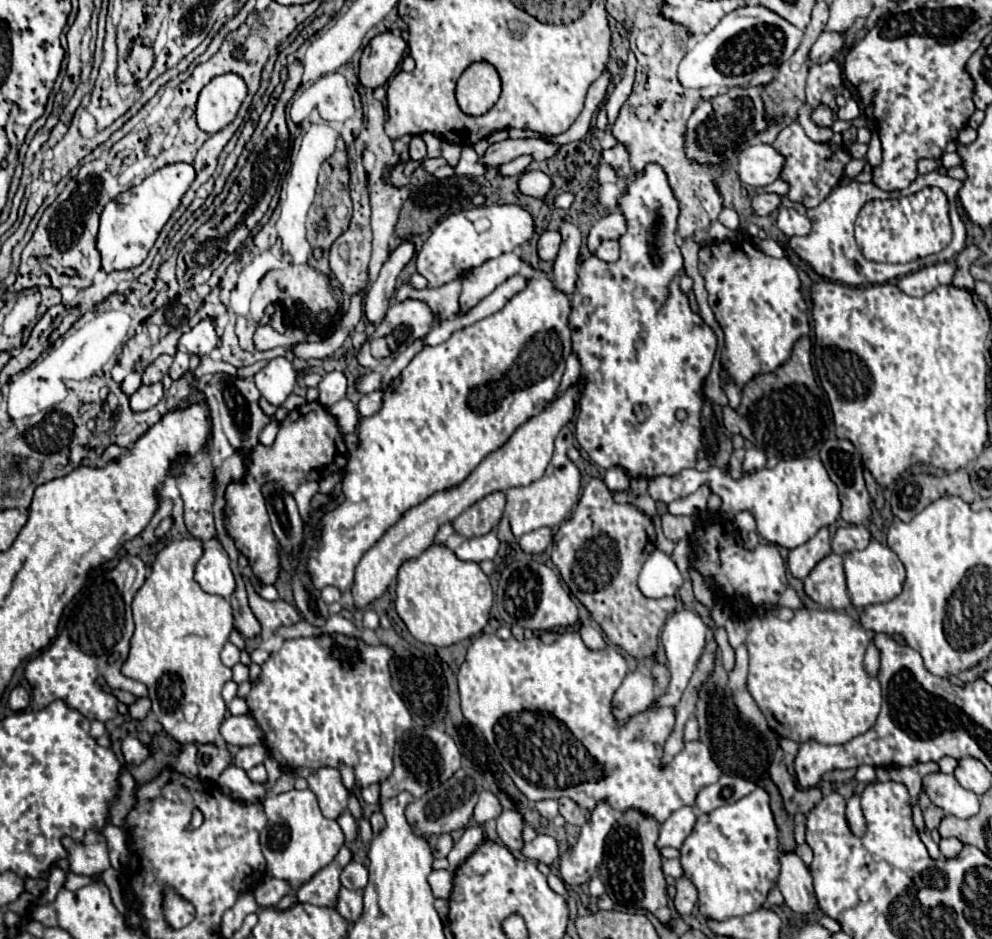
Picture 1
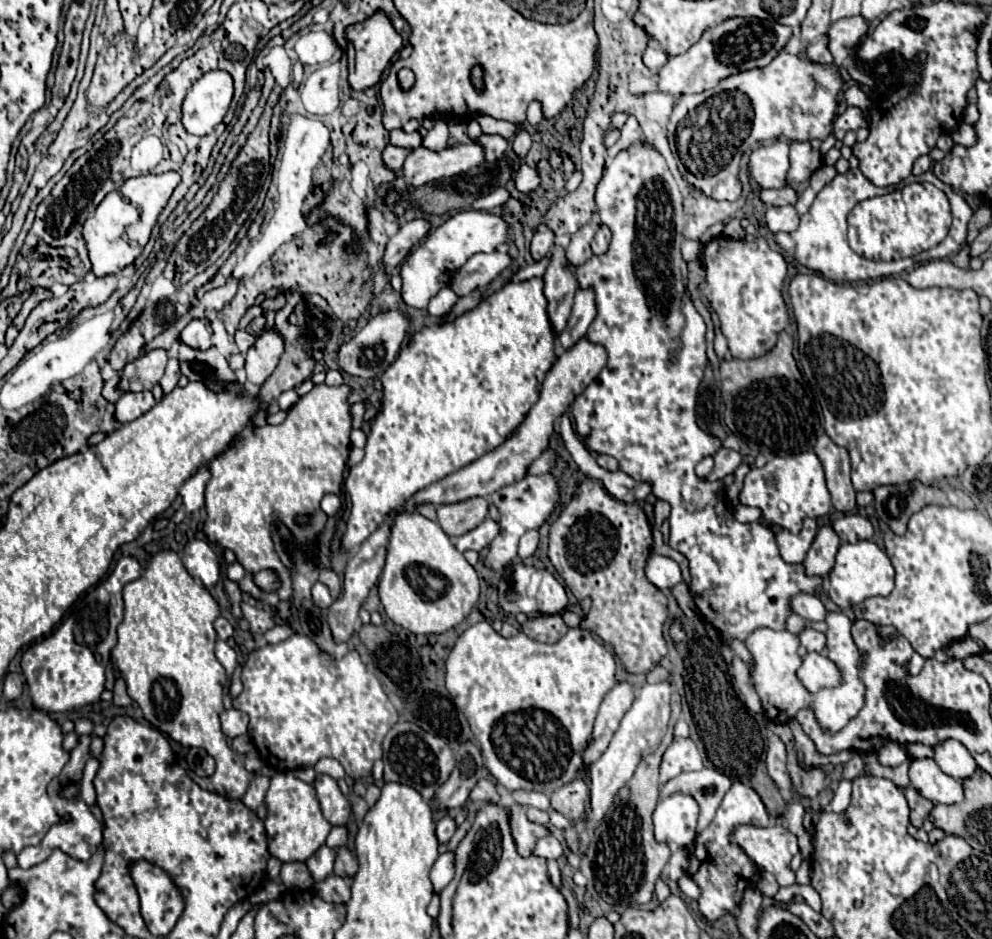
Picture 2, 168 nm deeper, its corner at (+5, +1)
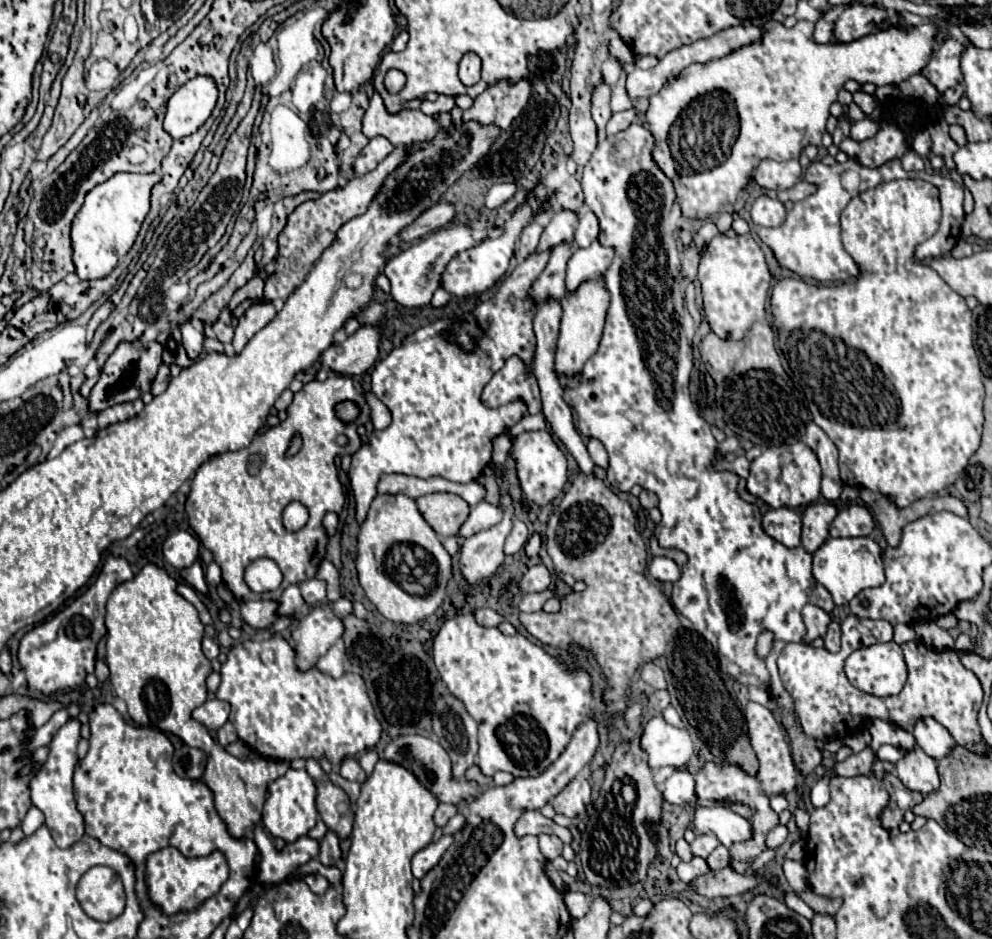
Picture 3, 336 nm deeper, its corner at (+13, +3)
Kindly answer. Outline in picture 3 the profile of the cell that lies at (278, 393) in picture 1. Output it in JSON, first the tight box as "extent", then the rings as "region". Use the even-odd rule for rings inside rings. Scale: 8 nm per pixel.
{"extent":[233,299,277,353],"region":[[[261,299],[261,301],[253,303],[243,313],[243,317],[239,317],[239,325],[235,327],[235,337],[233,337],[235,351],[239,353],[245,347],[245,343],[275,317],[275,313],[277,311],[275,311],[273,303],[267,301],[267,299]]]}

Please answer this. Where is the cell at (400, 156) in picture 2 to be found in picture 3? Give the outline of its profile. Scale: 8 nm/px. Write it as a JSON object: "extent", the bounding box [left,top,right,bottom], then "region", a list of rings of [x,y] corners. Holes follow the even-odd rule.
{"extent":[353,137,393,175],"region":[[[373,137],[361,149],[361,153],[355,157],[353,173],[355,175],[365,175],[365,173],[373,171],[379,165],[379,161],[383,161],[391,151],[393,151],[393,145],[385,137]]]}

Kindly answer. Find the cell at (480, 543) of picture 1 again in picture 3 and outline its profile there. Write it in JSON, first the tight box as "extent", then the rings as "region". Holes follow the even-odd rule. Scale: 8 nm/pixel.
{"extent":[459,501,501,537],"region":[[[481,501],[479,505],[475,505],[467,517],[467,521],[463,523],[463,527],[459,529],[461,537],[471,537],[479,531],[485,531],[493,525],[497,525],[497,521],[501,521],[501,507],[491,505],[487,501]]]}

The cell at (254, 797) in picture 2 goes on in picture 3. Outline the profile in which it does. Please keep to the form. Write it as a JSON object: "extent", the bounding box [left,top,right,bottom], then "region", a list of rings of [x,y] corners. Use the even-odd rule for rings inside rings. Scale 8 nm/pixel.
{"extent":[253,825,319,885],"region":[[[259,825],[255,827],[253,841],[261,855],[259,863],[261,885],[267,885],[269,881],[285,881],[285,877],[289,877],[293,869],[299,869],[301,865],[319,855],[319,843],[311,837],[299,837],[297,841],[287,843],[283,851],[277,851]]]}

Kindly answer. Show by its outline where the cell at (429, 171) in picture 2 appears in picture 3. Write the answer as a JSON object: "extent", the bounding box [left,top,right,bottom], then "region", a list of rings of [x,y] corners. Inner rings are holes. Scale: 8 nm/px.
{"extent":[263,147,405,311],"region":[[[397,147],[385,161],[381,161],[377,165],[375,171],[369,171],[361,177],[353,177],[351,181],[347,181],[343,187],[337,187],[333,191],[323,193],[319,199],[311,199],[301,203],[289,217],[287,217],[287,225],[285,229],[279,233],[279,251],[275,257],[275,273],[267,277],[265,287],[263,287],[263,297],[271,299],[276,311],[283,307],[287,297],[293,293],[293,289],[297,289],[297,285],[301,285],[301,281],[305,281],[305,277],[309,275],[311,265],[321,257],[323,249],[331,245],[331,241],[335,239],[335,231],[347,223],[349,219],[361,215],[367,211],[371,199],[375,197],[375,193],[381,189],[383,179],[397,167],[401,165],[405,159],[405,149]]]}

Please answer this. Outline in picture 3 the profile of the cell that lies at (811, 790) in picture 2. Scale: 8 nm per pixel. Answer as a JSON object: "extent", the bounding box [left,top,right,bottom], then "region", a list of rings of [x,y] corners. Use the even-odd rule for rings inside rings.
{"extent":[781,711,821,775],"region":[[[785,711],[781,717],[781,723],[791,737],[791,755],[795,765],[801,769],[803,775],[809,775],[821,763],[821,749],[817,747],[817,741],[805,735],[801,725],[797,725],[795,711]]]}

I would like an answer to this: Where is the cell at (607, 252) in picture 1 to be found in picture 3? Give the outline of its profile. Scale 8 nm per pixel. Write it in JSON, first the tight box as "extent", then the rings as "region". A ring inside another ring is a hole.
{"extent":[575,209,599,247],"region":[[[583,209],[579,215],[579,225],[575,229],[575,243],[579,247],[589,247],[599,235],[599,221],[591,209]]]}

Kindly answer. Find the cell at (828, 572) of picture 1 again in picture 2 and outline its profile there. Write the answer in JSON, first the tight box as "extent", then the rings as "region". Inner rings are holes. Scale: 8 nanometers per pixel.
{"extent":[803,525,841,579],"region":[[[831,525],[821,527],[809,553],[807,553],[807,557],[805,557],[805,561],[803,561],[805,571],[809,571],[809,575],[817,575],[817,577],[827,579],[829,571],[833,569],[839,545],[841,545],[839,537],[831,529]]]}

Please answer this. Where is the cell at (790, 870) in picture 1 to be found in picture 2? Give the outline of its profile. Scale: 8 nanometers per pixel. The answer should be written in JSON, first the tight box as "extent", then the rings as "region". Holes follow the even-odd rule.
{"extent":[733,825,799,887],"region":[[[743,825],[733,833],[733,841],[755,861],[755,865],[759,869],[771,873],[781,887],[795,883],[795,871],[791,869],[789,863],[791,863],[793,855],[799,851],[799,845],[797,845],[797,837],[791,835],[785,827],[771,825],[771,827],[765,827],[765,829],[755,829],[751,825]]]}

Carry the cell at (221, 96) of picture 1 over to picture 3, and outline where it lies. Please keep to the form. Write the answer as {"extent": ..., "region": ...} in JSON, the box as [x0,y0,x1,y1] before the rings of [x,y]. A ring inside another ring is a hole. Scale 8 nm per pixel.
{"extent":[163,77,217,139],"region":[[[195,77],[181,85],[167,103],[163,129],[181,139],[195,133],[211,115],[217,103],[217,87],[211,77]]]}

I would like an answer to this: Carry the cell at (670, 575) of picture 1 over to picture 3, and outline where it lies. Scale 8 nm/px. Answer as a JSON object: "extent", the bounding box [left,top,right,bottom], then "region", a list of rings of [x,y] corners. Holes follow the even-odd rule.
{"extent":[649,557,681,583],"region":[[[653,557],[651,565],[649,565],[649,573],[661,583],[665,583],[665,581],[675,583],[681,577],[677,563],[673,559],[667,559],[667,557]]]}

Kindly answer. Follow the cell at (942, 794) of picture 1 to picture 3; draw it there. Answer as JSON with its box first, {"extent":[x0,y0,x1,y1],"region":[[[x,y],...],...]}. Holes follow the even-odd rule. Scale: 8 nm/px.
{"extent":[895,747,939,795],"region":[[[919,747],[907,753],[903,759],[899,759],[895,769],[901,783],[911,791],[919,791],[921,795],[927,795],[939,789],[937,763],[933,757],[925,755],[925,751],[921,751]]]}

